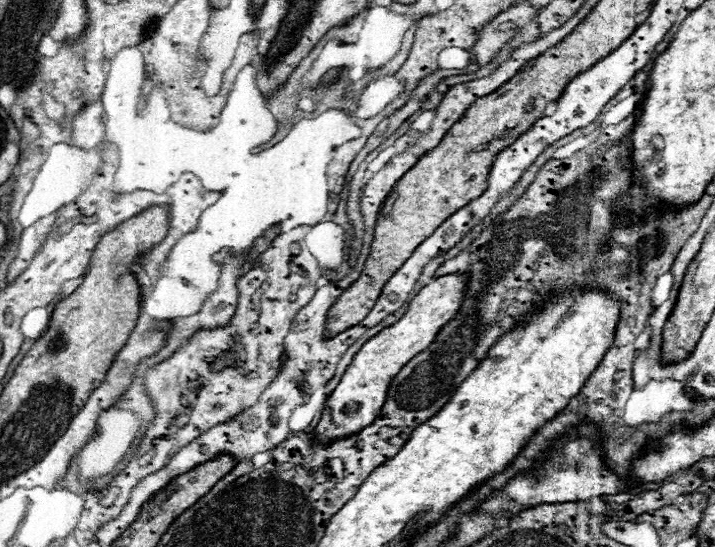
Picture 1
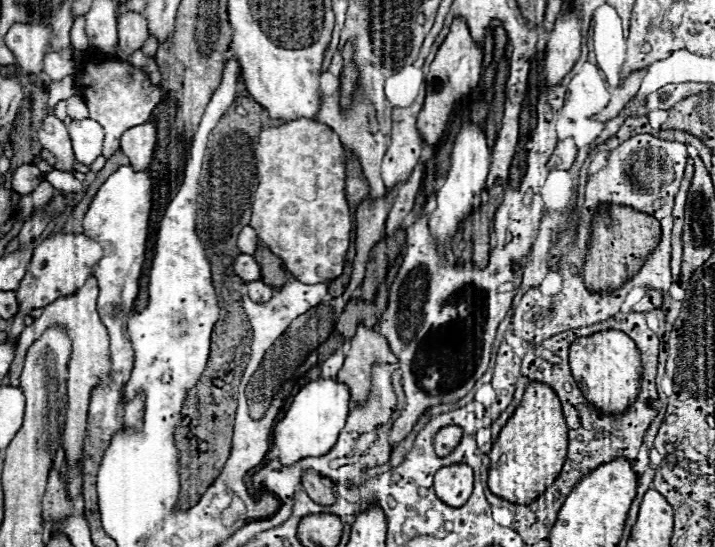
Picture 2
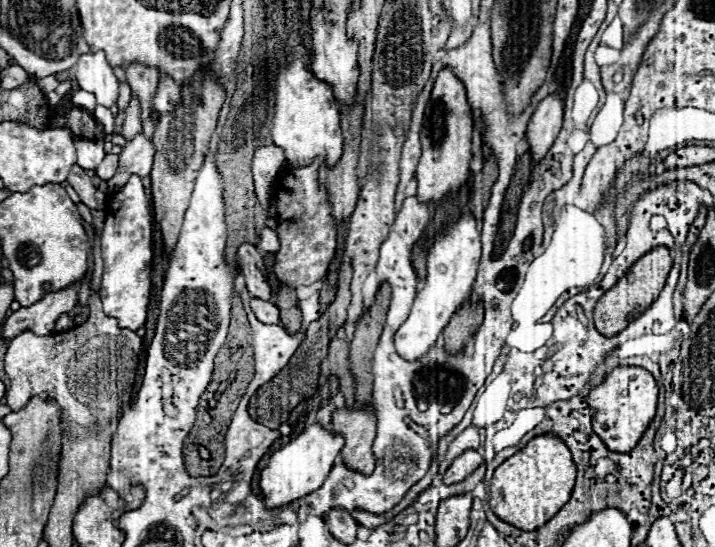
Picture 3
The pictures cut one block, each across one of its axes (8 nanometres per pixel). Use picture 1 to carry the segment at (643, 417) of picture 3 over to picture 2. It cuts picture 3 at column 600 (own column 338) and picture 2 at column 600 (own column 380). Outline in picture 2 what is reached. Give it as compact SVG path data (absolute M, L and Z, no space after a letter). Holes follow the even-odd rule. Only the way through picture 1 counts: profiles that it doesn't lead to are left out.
M602 330L576 338L570 346L572 376L584 390L584 396L602 412L620 414L638 396L640 388L640 352L632 338L622 330Z

